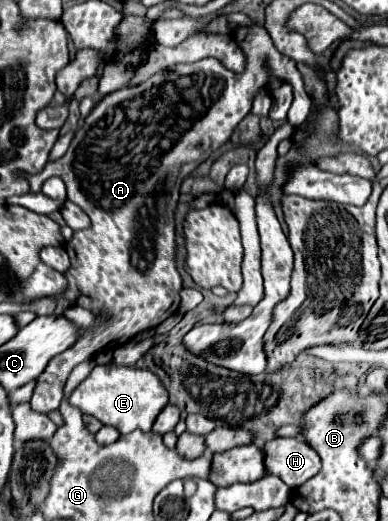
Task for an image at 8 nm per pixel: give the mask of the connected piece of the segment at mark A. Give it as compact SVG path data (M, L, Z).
M261 23L235 27L233 37L247 59L243 73L229 71L221 61L207 57L195 63L177 63L165 71L151 75L147 81L139 85L117 89L101 97L101 101L91 109L79 131L75 131L75 137L63 157L47 163L39 175L29 177L31 191L35 193L41 191L45 179L53 175L61 177L67 185L67 199L79 205L91 219L89 229L77 231L69 241L65 241L65 251L71 259L71 267L63 273L63 277L67 279L67 289L59 297L49 299L57 303L55 315L63 317L69 307L79 305L79 295L87 297L89 301L83 303L83 307L89 309L95 319L93 327L79 329L75 345L55 355L47 363L45 371L37 377L37 385L29 401L33 411L49 413L59 407L63 399L65 381L75 365L93 359L101 351L111 351L127 343L133 335L145 329L157 327L177 309L175 303L179 303L181 275L175 269L173 209L179 197L179 185L201 161L205 161L205 157L209 157L231 137L237 123L251 111L251 103L257 89L267 85L271 77L289 83L293 88L293 102L287 120L293 127L299 127L307 119L311 99L303 89L303 79L297 69L297 63L293 59L287 59L279 51L273 51L273 43L265 27Z

